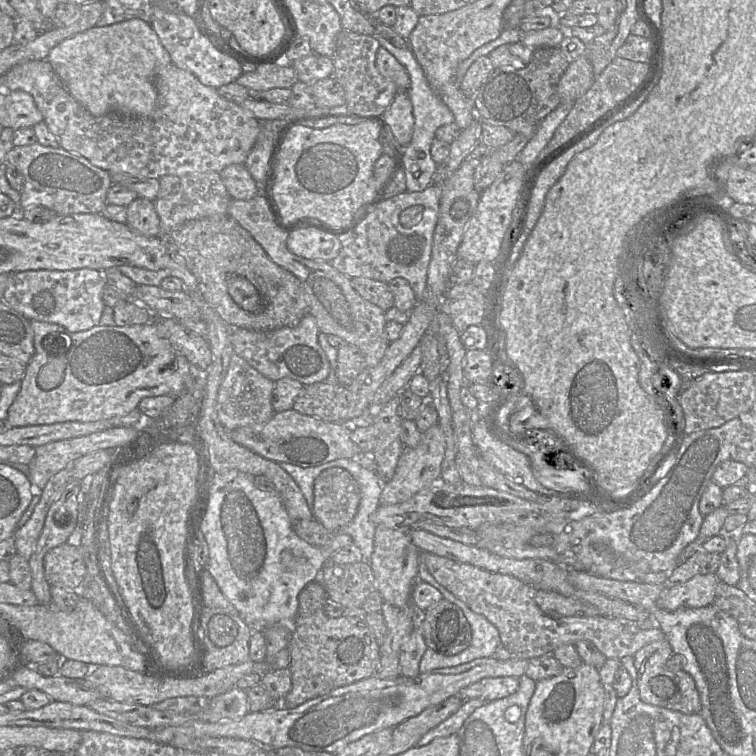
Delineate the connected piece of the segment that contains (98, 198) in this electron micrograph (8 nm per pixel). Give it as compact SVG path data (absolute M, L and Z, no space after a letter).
M35 142L27 146L12 147L5 157L5 165L13 165L24 177L18 210L41 205L58 215L101 214L107 206L107 192L112 185L110 173L94 166L75 152Z

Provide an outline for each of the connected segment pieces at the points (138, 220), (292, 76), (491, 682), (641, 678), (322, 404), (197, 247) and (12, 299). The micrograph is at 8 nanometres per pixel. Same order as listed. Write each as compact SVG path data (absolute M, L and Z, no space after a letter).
M138 197L127 206L126 224L134 232L146 237L160 236L161 223L154 201Z
M284 61L257 66L254 72L242 73L235 82L254 92L262 92L273 88L291 88L298 81L292 65Z
M517 677L483 678L461 689L455 696L462 701L481 699L490 702L515 693L518 687L519 679Z
M665 639L649 643L638 650L633 656L633 663L637 671L637 686L642 702L678 711L686 715L700 714L701 702L696 684L692 676L682 669L671 672L667 668L667 661L674 655L671 645Z
M316 382L303 387L292 410L326 422L346 424L346 387Z
M229 215L189 221L172 231L169 239L195 276L198 292L231 329L294 328L308 313L300 280L274 263L250 233Z
M81 268L74 270L29 270L10 274L9 283L4 291L3 299L13 309L23 314L29 320L38 320L59 324L70 332L88 330L100 324L105 304L103 290L107 285L105 270Z

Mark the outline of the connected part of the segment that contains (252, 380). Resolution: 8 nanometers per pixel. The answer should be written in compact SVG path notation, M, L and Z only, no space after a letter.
M234 353L217 395L216 410L223 427L229 432L240 427L265 424L274 415L271 406L274 383Z

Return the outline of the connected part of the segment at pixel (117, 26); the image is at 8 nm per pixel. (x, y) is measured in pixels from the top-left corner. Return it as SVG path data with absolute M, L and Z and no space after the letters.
M130 19L107 26L94 26L55 45L46 58L69 94L94 116L116 113L126 116L148 116L156 108L157 91L153 78L156 71L171 64L167 50L149 23Z

